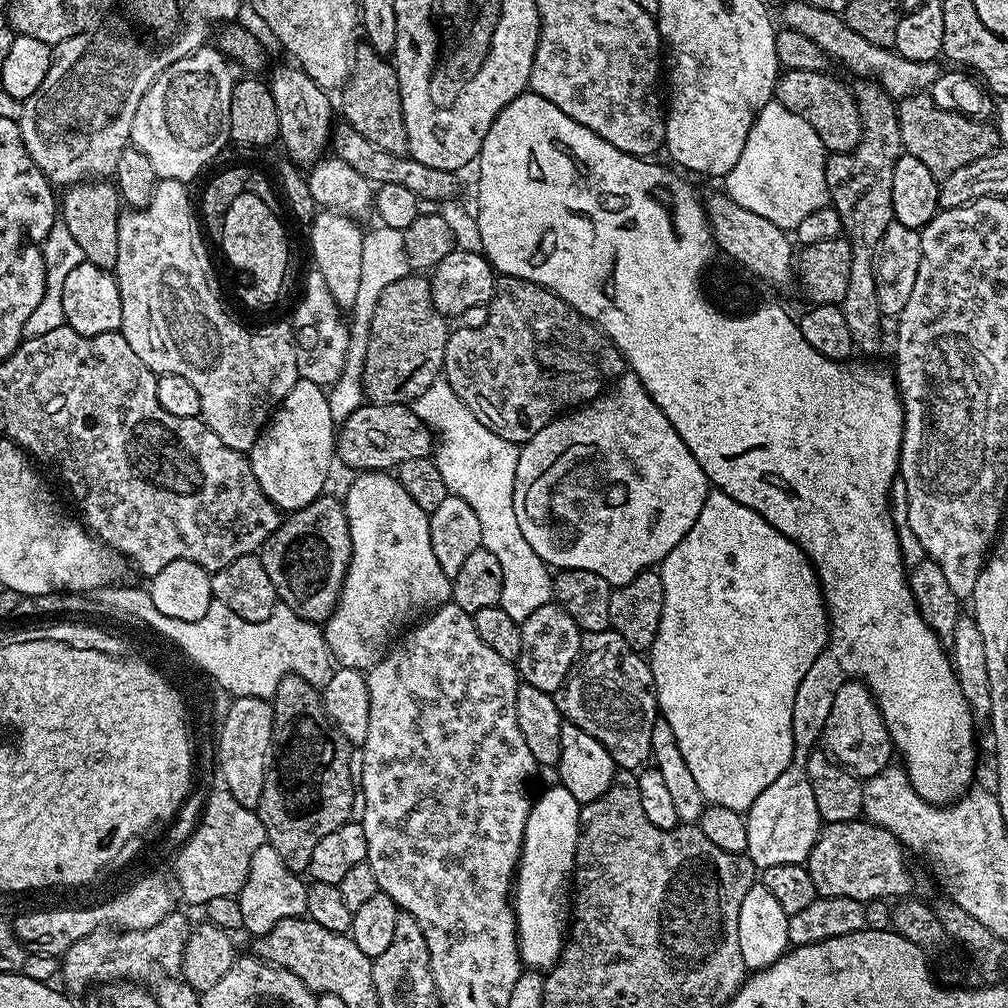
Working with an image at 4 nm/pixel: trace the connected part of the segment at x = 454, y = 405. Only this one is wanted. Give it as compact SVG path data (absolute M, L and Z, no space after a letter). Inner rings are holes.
M443 378L435 380L426 394L412 401L411 408L438 437L434 461L449 493L462 498L470 510L478 514L478 526L482 526L481 545L498 557L504 587L500 595L500 608L515 620L522 622L530 618L538 606L553 599L553 573L549 565L538 558L538 554L534 554L534 546L526 542L522 526L518 526L518 514L514 514L514 478L518 470L520 448L494 434L494 430L482 426L466 402L454 394L448 381Z

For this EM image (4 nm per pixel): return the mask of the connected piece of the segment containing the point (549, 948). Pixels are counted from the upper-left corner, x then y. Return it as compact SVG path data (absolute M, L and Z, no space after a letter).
M563 786L545 787L541 796L535 797L532 813L528 816L526 822L526 830L524 831L524 843L520 850L520 863L517 864L514 873L514 911L516 913L516 939L520 946L520 959L529 969L547 970L556 965L556 961L560 959L560 951L564 949L566 939L566 900L564 904L564 887L569 887L570 881L574 876L576 866L576 847L578 846L578 838L580 837L580 809L581 805L574 798L574 794L570 794L570 790L566 790Z

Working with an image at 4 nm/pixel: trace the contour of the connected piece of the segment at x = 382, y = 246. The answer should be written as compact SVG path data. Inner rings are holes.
M376 226L372 229L369 227L364 233L364 241L362 242L362 275L359 277L358 298L354 298L354 306L350 309L348 318L349 330L345 365L342 368L342 374L327 391L333 423L341 424L348 419L354 410L365 403L363 378L366 351L369 346L370 322L378 290L398 282L398 278L409 275L409 272L403 231L383 226Z

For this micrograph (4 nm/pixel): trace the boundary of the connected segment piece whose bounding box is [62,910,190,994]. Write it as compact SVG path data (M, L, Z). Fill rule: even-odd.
M174 910L162 922L150 926L146 930L101 930L92 932L86 938L74 942L70 950L62 957L63 987L69 993L83 993L93 986L108 984L112 981L144 982L147 976L160 974L176 974L180 972L180 963L184 957L184 943L190 931L179 911Z

